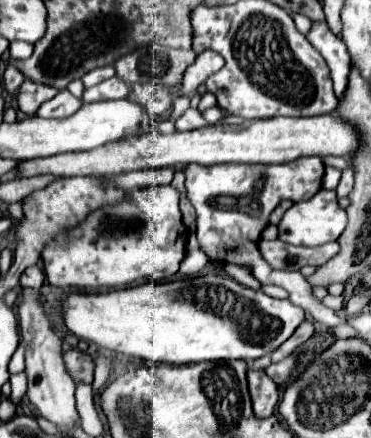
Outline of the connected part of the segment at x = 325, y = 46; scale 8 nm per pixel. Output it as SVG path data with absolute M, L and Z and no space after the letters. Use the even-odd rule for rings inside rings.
M313 23L307 39L323 55L323 59L327 61L327 65L331 69L335 95L341 99L345 95L345 91L347 91L349 73L351 73L345 43L337 35L333 35L325 23Z

